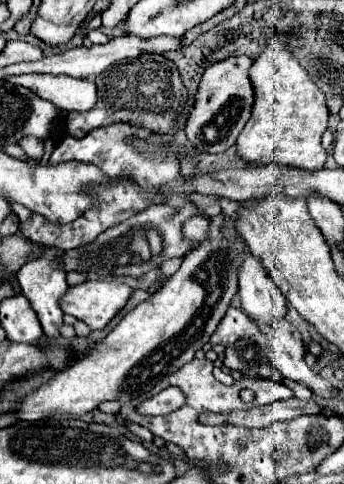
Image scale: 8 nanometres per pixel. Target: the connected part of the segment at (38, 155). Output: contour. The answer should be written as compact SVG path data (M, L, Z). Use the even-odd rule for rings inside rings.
M26 137L26 139L20 141L20 145L22 145L24 153L26 153L30 159L42 161L42 155L44 155L44 143L42 143L42 141L38 141L38 139L34 139L34 137Z

